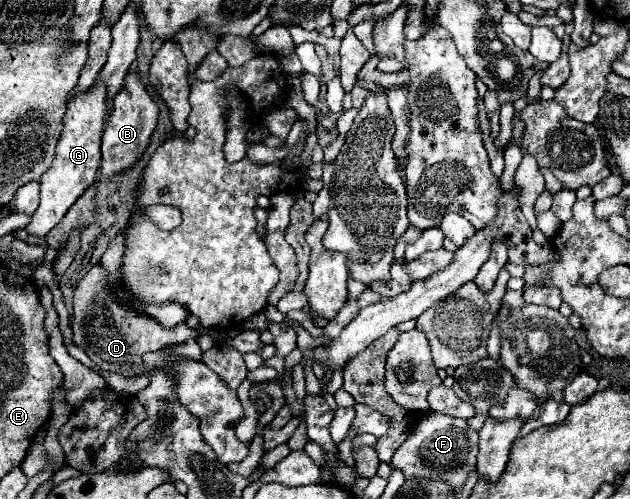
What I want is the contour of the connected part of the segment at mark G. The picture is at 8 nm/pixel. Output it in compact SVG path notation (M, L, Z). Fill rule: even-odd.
M85 92L85 96L77 96L77 100L71 100L67 106L67 112L63 116L63 132L55 148L55 158L47 172L41 176L41 202L39 208L33 212L31 222L27 224L27 232L31 236L47 236L49 230L53 230L61 216L69 210L69 206L81 196L85 188L89 188L95 182L97 170L101 166L101 134L105 128L105 96L101 92Z

